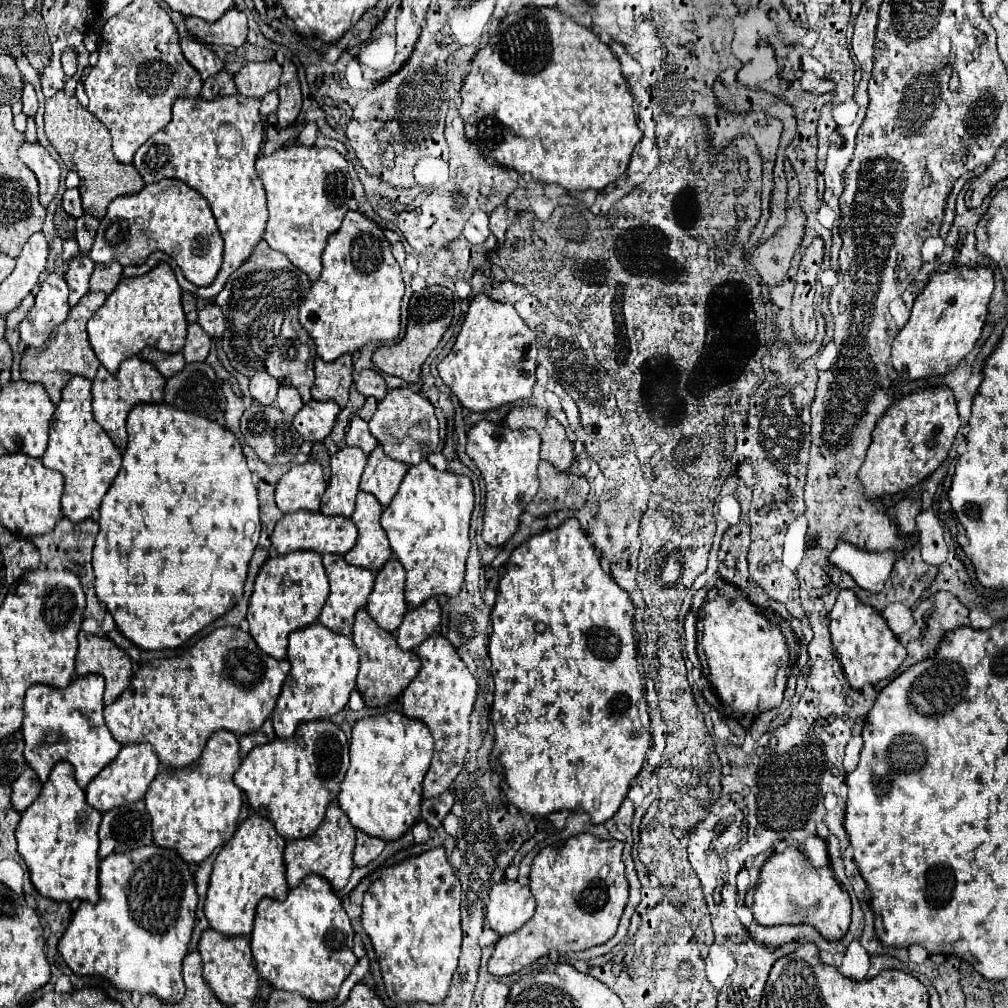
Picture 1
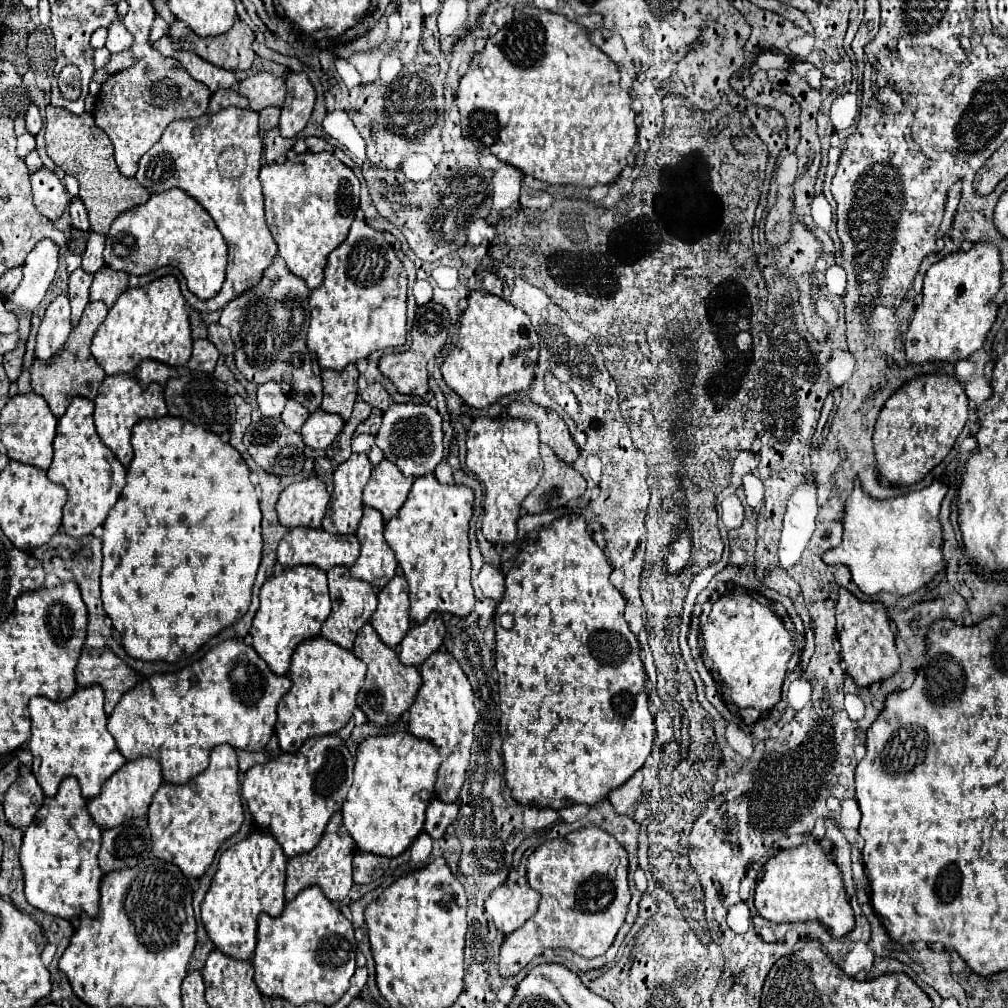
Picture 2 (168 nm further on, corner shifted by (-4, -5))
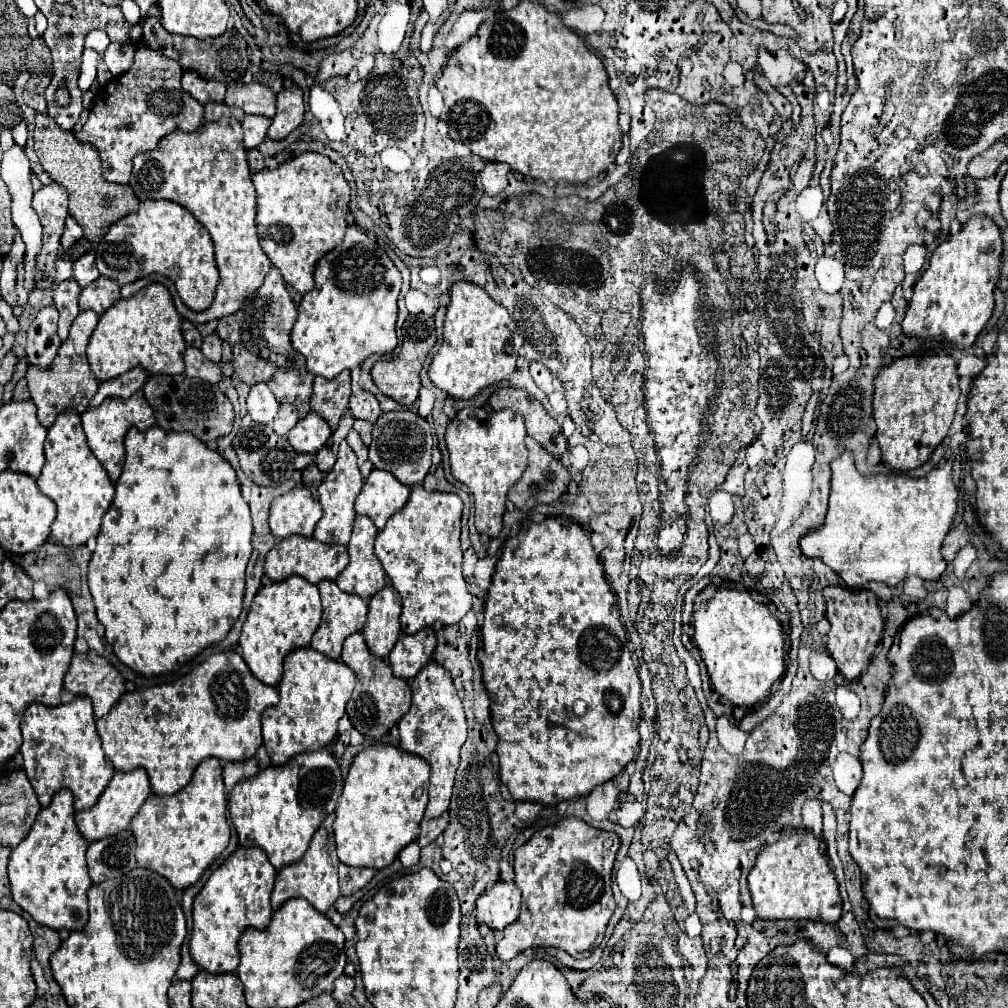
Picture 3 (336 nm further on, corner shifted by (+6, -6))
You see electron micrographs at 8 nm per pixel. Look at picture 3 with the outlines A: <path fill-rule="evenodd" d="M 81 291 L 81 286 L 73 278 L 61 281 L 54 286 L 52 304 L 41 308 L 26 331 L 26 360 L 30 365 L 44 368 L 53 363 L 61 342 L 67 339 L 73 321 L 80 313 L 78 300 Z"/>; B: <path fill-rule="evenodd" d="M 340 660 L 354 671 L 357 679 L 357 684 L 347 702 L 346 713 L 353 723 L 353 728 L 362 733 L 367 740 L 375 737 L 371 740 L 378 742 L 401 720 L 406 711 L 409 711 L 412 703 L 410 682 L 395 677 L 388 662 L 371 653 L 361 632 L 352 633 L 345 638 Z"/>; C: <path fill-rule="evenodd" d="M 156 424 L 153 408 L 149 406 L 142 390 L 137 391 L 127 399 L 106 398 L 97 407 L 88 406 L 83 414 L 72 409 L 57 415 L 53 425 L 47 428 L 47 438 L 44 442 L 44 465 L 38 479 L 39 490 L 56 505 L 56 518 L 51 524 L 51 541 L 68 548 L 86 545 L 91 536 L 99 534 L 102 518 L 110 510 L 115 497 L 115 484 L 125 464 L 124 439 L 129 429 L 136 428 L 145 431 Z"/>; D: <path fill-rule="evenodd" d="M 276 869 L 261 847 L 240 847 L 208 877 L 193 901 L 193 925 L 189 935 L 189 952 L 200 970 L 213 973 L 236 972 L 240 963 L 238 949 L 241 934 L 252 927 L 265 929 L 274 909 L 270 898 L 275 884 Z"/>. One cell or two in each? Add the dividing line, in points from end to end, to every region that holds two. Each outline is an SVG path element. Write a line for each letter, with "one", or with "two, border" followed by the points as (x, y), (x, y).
A: two, border (53, 303), (58, 314), (57, 333), (62, 340)
B: one
C: two, border (81, 414), (81, 426), (88, 447), (113, 482)
D: one

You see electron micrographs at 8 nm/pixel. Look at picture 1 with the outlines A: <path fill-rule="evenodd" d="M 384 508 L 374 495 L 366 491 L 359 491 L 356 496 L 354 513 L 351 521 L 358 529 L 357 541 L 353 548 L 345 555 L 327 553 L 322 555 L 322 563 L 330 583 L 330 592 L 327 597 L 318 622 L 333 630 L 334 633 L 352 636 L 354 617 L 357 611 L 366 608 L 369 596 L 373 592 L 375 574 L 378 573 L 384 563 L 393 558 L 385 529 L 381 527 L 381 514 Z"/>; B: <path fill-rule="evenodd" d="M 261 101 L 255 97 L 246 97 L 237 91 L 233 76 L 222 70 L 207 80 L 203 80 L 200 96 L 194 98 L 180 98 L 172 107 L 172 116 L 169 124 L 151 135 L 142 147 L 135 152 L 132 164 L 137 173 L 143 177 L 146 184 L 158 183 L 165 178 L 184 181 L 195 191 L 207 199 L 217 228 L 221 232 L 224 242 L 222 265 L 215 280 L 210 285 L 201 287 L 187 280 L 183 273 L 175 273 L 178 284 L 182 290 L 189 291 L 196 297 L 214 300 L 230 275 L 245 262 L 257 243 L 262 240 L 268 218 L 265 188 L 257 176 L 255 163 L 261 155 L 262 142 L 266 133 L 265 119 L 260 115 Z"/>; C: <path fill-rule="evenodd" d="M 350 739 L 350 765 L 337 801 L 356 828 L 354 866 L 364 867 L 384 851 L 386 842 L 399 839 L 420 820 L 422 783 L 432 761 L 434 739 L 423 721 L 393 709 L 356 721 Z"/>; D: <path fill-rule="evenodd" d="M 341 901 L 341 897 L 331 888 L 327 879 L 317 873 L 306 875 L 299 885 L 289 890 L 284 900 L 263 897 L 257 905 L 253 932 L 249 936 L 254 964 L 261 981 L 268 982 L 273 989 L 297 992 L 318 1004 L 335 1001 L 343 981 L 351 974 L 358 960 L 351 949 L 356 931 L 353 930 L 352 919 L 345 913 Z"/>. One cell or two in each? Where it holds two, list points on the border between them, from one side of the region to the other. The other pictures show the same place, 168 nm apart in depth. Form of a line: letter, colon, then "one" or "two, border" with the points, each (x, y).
A: two, border (344, 555), (343, 557), (350, 564), (366, 567), (374, 574)
B: two, border (237, 92), (217, 95), (211, 99), (199, 96)
C: two, border (356, 830), (360, 829), (373, 836), (378, 836), (385, 842)
D: one

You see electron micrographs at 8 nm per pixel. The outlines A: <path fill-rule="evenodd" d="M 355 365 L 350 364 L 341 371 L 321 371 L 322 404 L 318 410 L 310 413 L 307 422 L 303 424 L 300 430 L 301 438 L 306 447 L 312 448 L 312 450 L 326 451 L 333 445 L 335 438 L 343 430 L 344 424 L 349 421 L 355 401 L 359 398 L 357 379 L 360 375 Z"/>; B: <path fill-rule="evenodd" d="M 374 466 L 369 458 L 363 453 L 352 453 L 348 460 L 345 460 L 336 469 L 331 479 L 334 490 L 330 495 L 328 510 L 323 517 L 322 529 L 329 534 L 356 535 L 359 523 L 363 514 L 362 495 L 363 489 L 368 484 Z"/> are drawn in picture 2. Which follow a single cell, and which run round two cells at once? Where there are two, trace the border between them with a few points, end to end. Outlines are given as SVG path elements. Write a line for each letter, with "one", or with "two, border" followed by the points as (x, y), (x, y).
A: two, border (320, 408), (336, 413), (345, 422)
B: one

